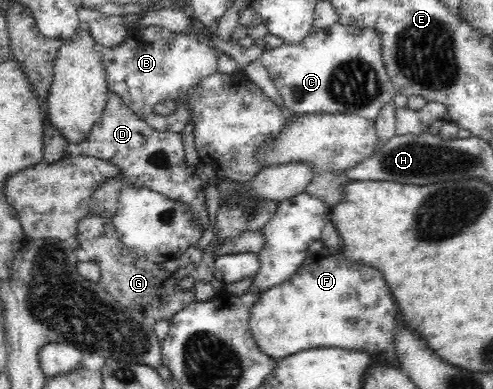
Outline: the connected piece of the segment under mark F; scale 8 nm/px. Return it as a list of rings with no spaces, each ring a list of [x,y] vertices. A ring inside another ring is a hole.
[[[343,246],[325,248],[323,247],[318,253],[307,256],[307,259],[300,265],[300,268],[286,281],[283,281],[280,285],[275,285],[270,289],[267,289],[256,302],[256,305],[251,309],[251,316],[249,317],[249,323],[252,337],[259,348],[267,353],[268,356],[282,359],[302,350],[314,349],[314,348],[327,348],[335,347],[340,349],[349,350],[364,350],[368,353],[374,354],[380,352],[392,342],[392,335],[395,331],[395,325],[397,324],[398,309],[396,307],[396,300],[392,296],[390,286],[388,282],[384,280],[384,275],[374,266],[367,265],[362,262],[352,262],[346,254],[343,252]]]

